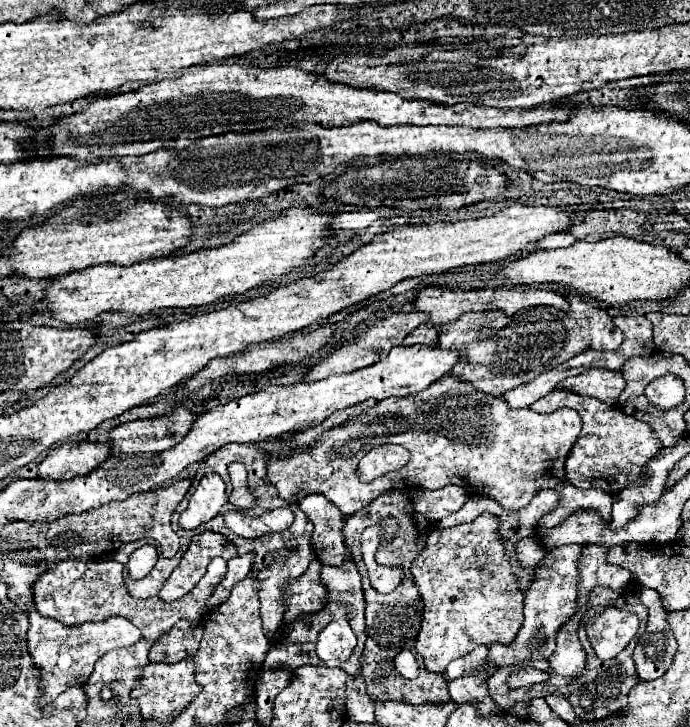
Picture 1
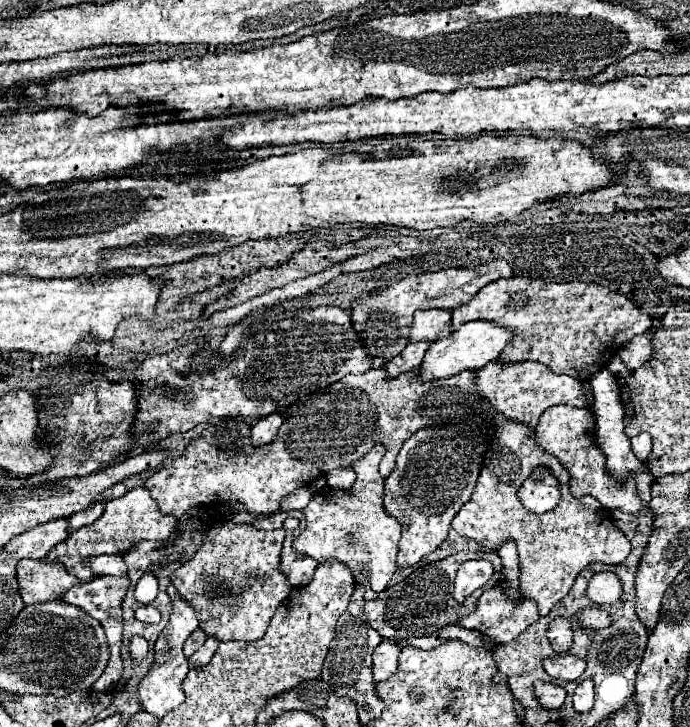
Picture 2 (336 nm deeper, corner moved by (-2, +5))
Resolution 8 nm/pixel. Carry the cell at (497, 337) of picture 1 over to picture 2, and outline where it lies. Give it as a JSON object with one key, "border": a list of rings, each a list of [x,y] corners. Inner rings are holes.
{"border":[[[508,277],[488,283],[470,303],[452,311],[452,329],[474,319],[488,319],[514,329],[514,343],[504,348],[504,363],[538,361],[552,373],[564,373],[580,381],[590,381],[624,343],[652,327],[650,315],[608,287],[580,281],[548,283],[530,277]]]}

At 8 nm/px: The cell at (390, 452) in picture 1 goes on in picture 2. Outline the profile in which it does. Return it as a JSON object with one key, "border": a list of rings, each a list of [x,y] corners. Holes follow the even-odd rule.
{"border":[[[382,443],[374,445],[364,457],[352,463],[356,481],[350,489],[322,487],[314,493],[314,499],[302,511],[306,529],[294,539],[294,551],[312,557],[318,563],[338,561],[346,565],[354,579],[368,575],[372,591],[384,591],[396,571],[396,551],[400,539],[400,527],[394,517],[388,517],[382,507],[382,485],[384,477],[378,473],[378,463],[384,455]]]}

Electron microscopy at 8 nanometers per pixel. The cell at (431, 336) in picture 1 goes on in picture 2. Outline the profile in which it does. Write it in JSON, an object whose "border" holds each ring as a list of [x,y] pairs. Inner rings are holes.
{"border":[[[428,309],[416,311],[414,325],[410,331],[410,341],[436,341],[452,333],[452,311],[446,309]]]}

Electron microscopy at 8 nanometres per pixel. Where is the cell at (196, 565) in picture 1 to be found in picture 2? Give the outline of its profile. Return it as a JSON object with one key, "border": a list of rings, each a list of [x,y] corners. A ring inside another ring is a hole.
{"border":[[[232,521],[208,529],[198,551],[170,573],[178,595],[196,611],[200,629],[218,641],[258,641],[264,637],[276,607],[290,597],[292,585],[280,571],[284,529],[262,531]]]}

